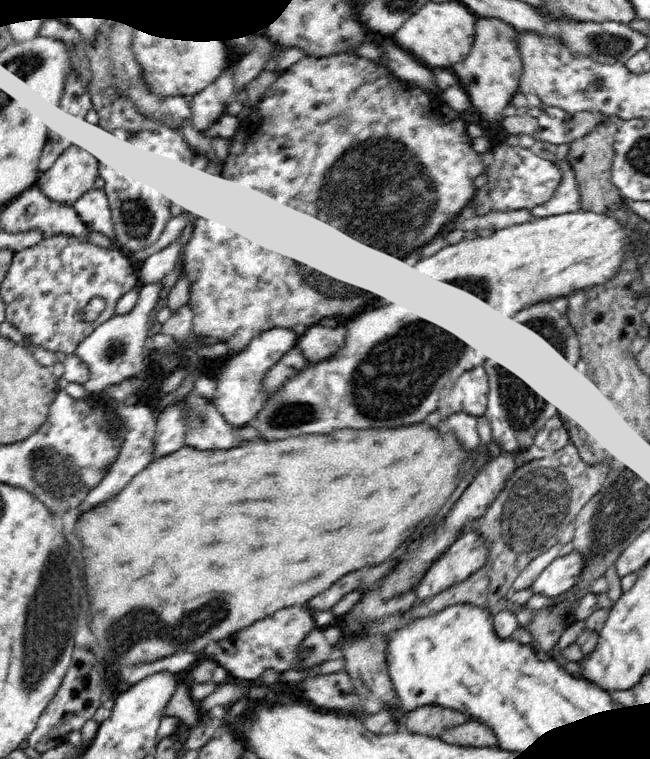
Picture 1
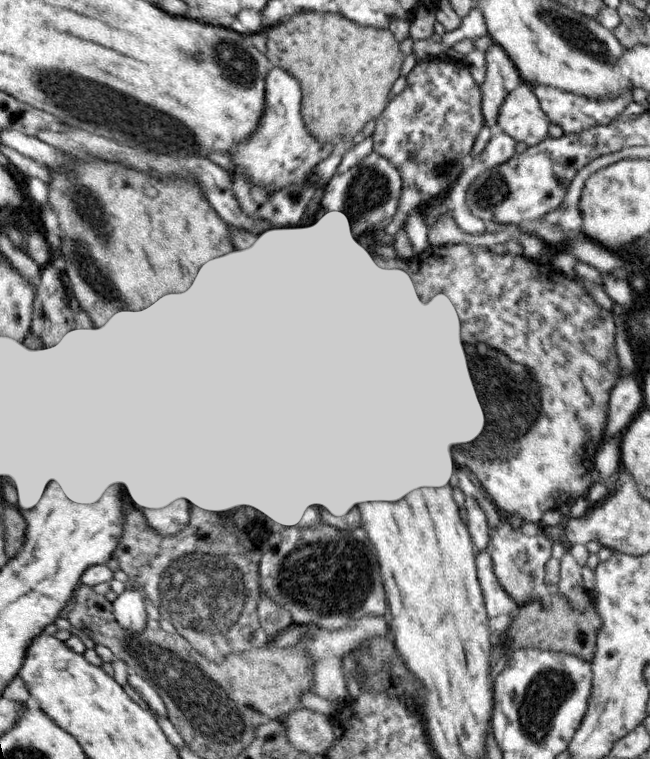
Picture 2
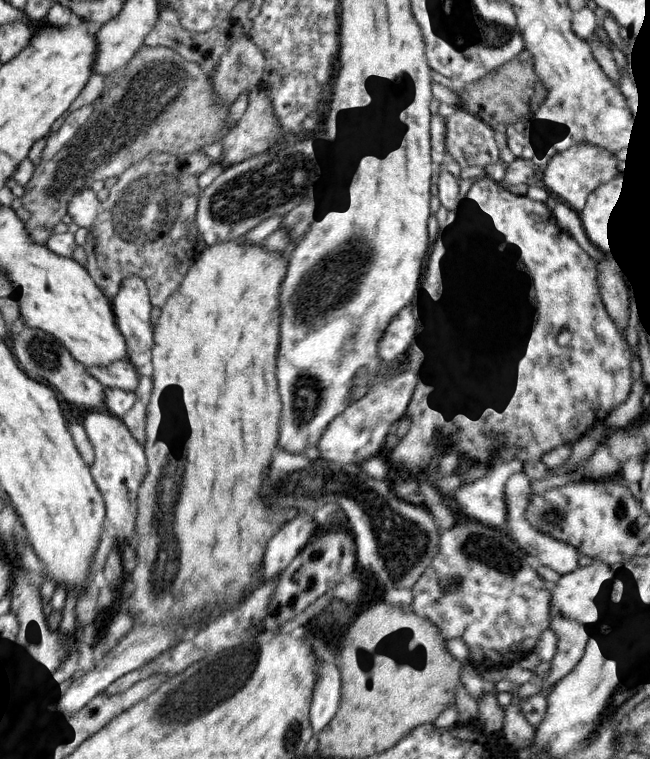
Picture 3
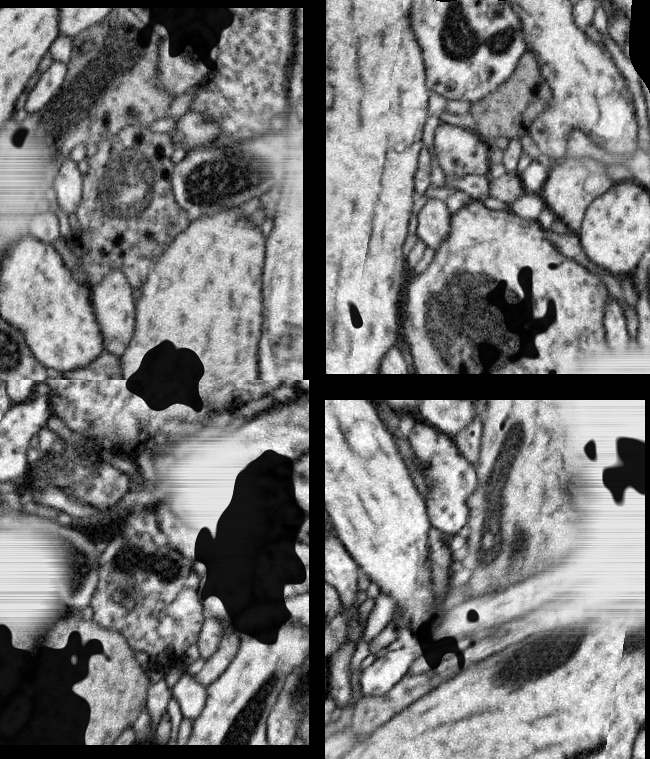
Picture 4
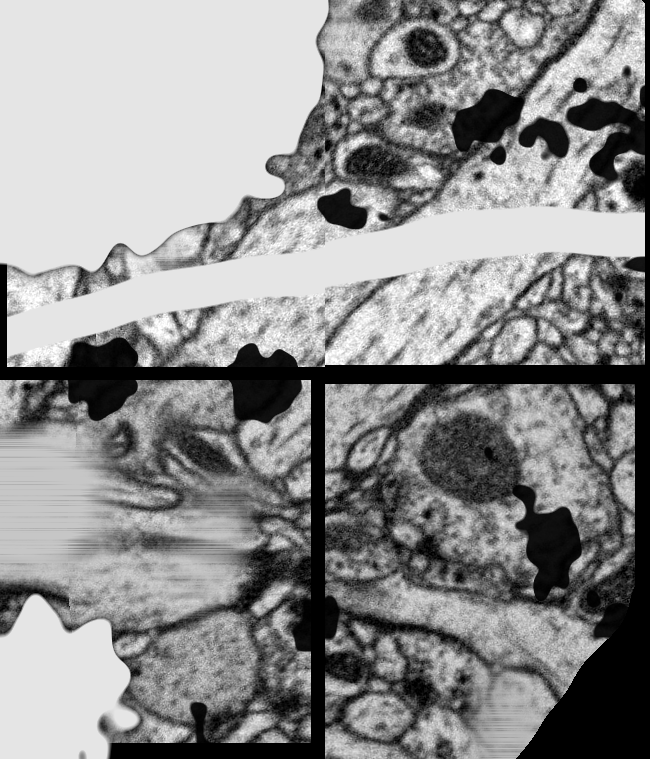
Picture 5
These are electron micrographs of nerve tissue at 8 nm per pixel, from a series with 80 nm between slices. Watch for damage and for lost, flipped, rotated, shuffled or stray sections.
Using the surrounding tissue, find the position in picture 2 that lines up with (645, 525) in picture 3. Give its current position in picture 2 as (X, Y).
(583, 168)

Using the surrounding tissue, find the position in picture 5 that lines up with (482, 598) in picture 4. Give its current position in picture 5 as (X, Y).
(54, 430)

